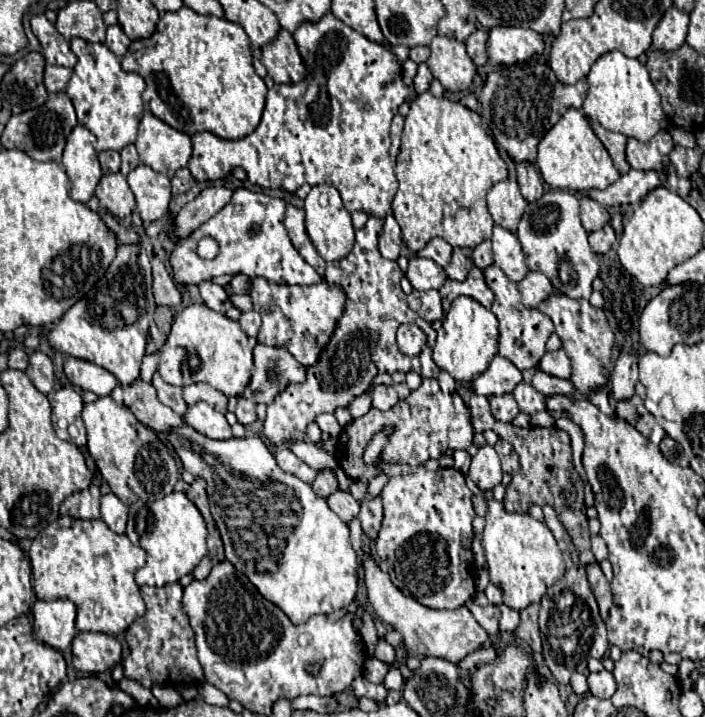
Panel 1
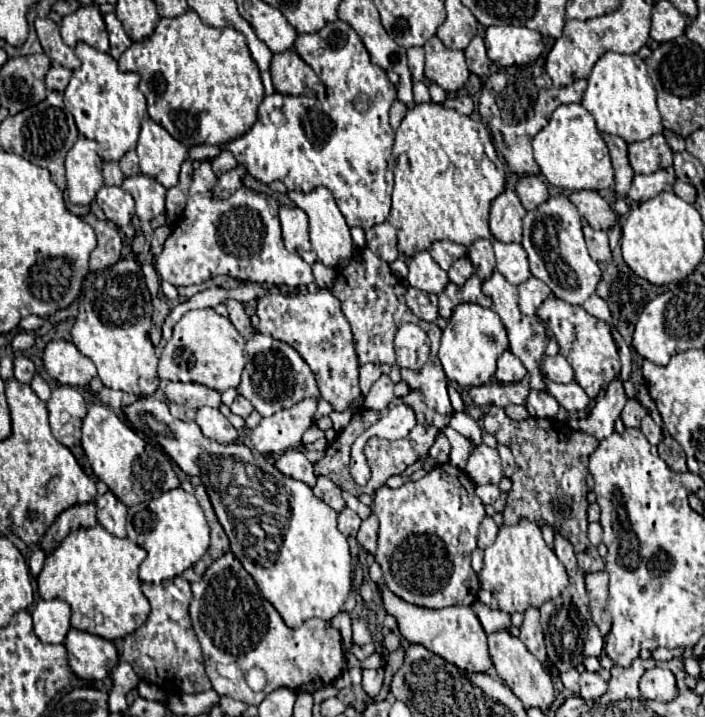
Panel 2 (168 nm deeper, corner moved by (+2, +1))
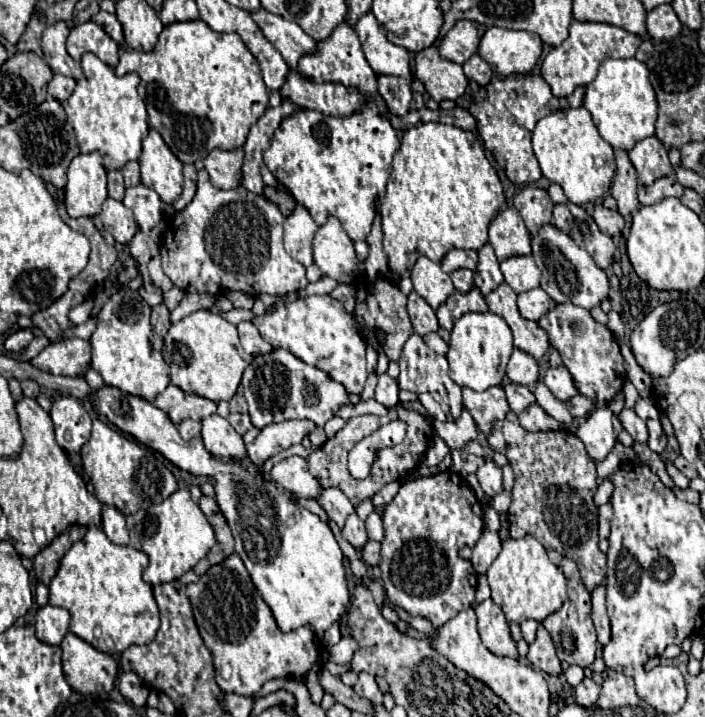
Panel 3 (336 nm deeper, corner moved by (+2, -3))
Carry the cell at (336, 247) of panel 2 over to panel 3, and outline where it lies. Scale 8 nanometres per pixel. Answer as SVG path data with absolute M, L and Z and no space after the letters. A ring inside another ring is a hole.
M328 218L314 236L314 262L330 278L350 284L358 276L358 258L338 218Z

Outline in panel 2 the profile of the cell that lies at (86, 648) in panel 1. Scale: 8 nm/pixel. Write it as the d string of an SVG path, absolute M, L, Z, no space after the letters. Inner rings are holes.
M70 630L64 642L68 650L68 664L72 672L82 680L104 680L118 664L116 646L90 632Z

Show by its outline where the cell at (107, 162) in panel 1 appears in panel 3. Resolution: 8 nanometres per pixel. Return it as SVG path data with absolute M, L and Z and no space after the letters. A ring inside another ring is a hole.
M118 170L108 172L108 196L114 200L122 200L124 198L124 180L122 174Z

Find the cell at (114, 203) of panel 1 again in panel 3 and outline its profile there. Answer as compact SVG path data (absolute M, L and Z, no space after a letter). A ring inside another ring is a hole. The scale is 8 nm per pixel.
M108 198L104 202L102 212L100 212L100 220L102 220L106 232L110 232L114 236L114 240L120 244L128 244L138 230L132 210L128 210L122 202L112 200L112 198Z

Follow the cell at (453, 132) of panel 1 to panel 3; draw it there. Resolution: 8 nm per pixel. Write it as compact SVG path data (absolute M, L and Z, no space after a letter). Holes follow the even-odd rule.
M424 122L422 126L406 130L400 140L400 148L394 154L386 196L380 208L384 232L382 244L388 256L386 278L398 282L398 276L406 274L418 256L428 256L432 262L440 262L454 248L482 248L488 242L488 226L492 218L505 203L500 178L488 162L484 148L474 132L466 132L462 128L440 122Z

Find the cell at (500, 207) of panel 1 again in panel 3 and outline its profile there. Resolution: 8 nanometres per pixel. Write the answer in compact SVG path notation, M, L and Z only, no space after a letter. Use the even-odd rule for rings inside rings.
M508 206L500 210L498 216L492 220L490 244L500 262L510 256L528 256L532 252L530 234L516 208Z

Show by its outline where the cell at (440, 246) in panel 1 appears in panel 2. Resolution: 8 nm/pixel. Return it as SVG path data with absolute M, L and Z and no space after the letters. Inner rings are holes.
M438 240L438 242L434 242L434 244L430 246L428 252L430 252L430 256L440 264L442 270L448 270L454 260L466 256L468 248L466 248L466 246L460 246L460 244L454 244L454 242L450 242L450 240Z

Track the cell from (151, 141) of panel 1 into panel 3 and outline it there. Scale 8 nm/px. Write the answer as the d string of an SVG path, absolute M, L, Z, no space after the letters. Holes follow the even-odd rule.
M152 128L142 142L142 184L152 188L164 204L172 204L182 194L182 162L168 150L162 136Z

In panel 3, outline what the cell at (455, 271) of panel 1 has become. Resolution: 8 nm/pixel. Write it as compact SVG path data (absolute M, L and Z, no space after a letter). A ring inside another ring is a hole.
M456 270L456 272L452 272L450 276L452 276L452 282L454 282L456 290L458 290L458 292L462 292L462 294L470 292L470 288L474 286L472 272L470 272L470 270Z

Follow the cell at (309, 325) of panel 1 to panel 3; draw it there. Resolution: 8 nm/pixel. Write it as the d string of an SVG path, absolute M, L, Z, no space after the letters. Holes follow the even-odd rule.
M328 294L306 296L296 302L276 306L272 314L254 316L252 322L256 324L260 336L268 340L274 348L286 348L302 362L324 370L330 378L344 384L350 394L362 392L368 376L364 358L366 344L358 334L354 320L350 318L350 314L346 314L342 302L334 300Z

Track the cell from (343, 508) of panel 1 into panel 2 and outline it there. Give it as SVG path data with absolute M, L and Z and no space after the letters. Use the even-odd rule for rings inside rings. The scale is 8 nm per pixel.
M344 508L340 514L338 514L338 530L346 536L356 536L358 528L360 528L360 516L356 512L352 512L350 508Z

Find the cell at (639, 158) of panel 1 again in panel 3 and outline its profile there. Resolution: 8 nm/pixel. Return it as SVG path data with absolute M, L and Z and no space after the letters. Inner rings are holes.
M656 136L640 140L628 152L628 156L638 172L640 184L644 184L644 186L650 186L654 180L672 174L672 166L668 162L668 152Z

